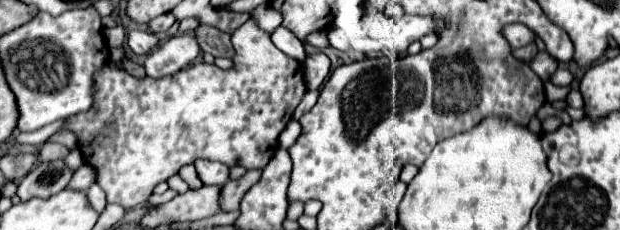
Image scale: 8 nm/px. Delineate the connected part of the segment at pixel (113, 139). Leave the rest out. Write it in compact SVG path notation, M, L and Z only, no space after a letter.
M251 17L247 23L243 23L235 33L233 33L233 47L235 47L235 57L233 57L233 69L229 71L223 71L219 69L217 65L207 65L207 63L195 63L187 69L181 69L179 73L175 75L169 75L169 77L161 77L161 79L135 79L131 77L127 71L123 73L121 69L117 69L113 63L107 63L97 75L95 75L95 103L93 107L87 111L87 113L79 113L75 117L71 117L67 129L71 129L77 139L79 139L79 147L83 151L83 157L87 163L91 163L95 169L97 169L97 183L103 187L103 191L107 193L107 201L109 203L119 203L121 207L125 209L131 209L135 205L143 205L147 201L147 197L153 193L153 189L167 181L171 175L175 175L183 165L187 163L193 163L195 159L203 157L203 159L211 159L211 161L219 161L219 163L225 163L229 167L233 165L241 165L245 169L263 169L269 159L273 157L273 153L277 151L279 147L279 135L281 131L287 127L287 123L291 121L293 117L293 111L295 107L301 103L305 91L307 91L307 85L305 85L305 75L303 75L303 65L295 59L291 59L289 55L285 55L283 51L279 51L273 41L271 41L271 33L263 31L257 21Z

